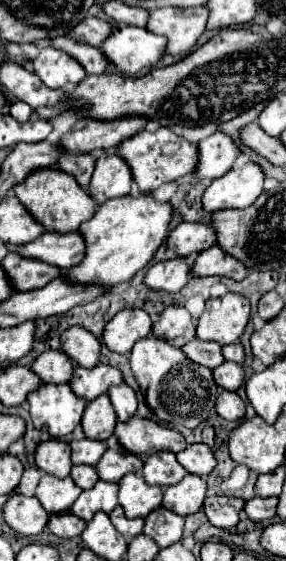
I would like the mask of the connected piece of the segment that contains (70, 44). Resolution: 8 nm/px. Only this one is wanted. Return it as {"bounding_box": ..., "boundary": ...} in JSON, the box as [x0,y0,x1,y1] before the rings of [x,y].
{"bounding_box":[50,36,108,74],"boundary":[[[66,36],[50,40],[50,46],[58,48],[58,50],[64,50],[72,58],[76,58],[82,64],[82,68],[86,70],[86,74],[102,74],[104,68],[108,66],[108,60],[102,56],[102,52],[98,48],[82,44],[82,42],[74,42]]]}

